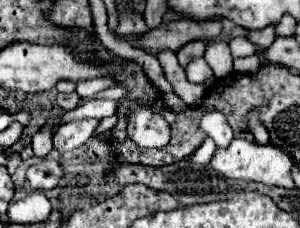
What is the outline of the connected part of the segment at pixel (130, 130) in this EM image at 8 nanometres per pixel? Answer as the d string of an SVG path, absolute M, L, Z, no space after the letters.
M133 102L129 106L127 136L141 148L165 148L169 144L171 132L167 120L157 114L149 104Z

